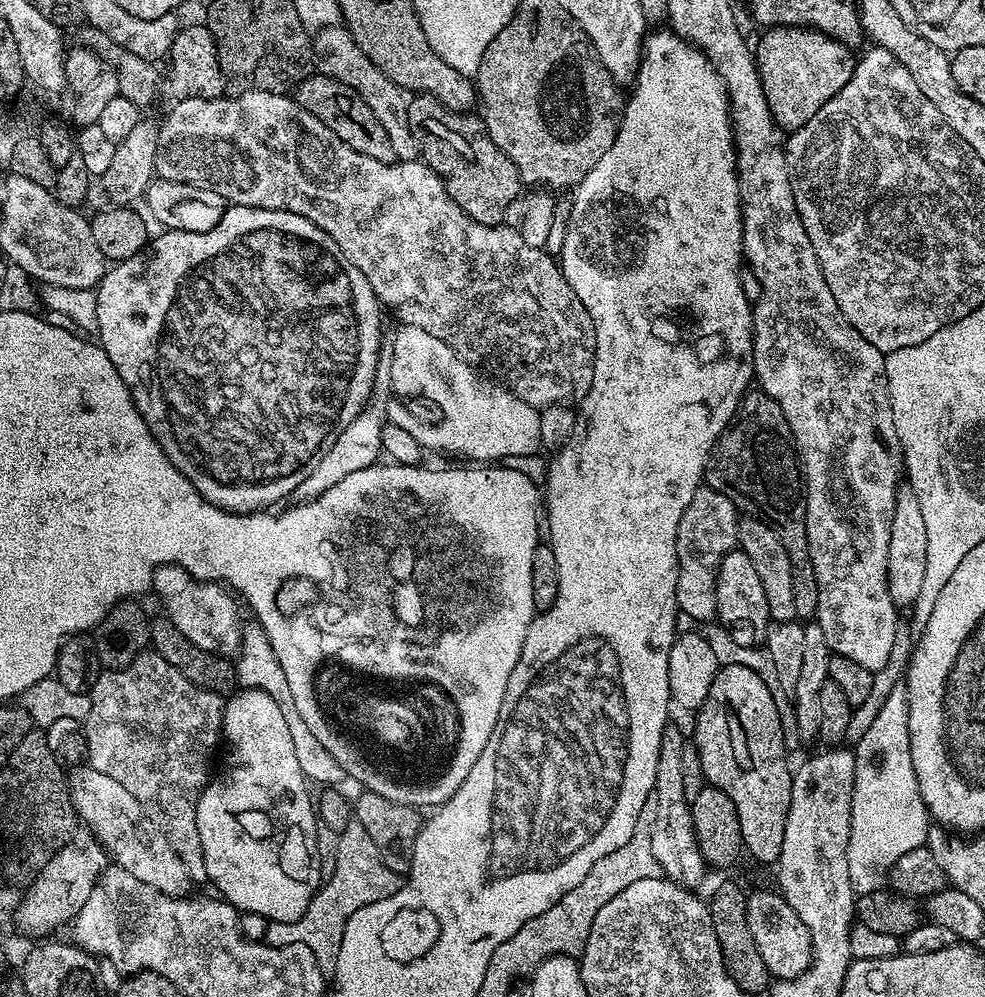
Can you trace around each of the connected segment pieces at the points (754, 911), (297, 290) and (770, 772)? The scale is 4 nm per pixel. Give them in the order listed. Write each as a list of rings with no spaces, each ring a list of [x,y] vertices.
[[[779,891],[747,893],[746,926],[750,926],[750,934],[754,938],[754,946],[758,946],[758,954],[762,954],[762,962],[766,962],[769,973],[776,980],[793,980],[801,976],[812,961],[812,939],[810,930],[802,918],[786,902]]]
[[[241,204],[225,207],[222,222],[214,230],[205,232],[174,232],[164,230],[161,236],[151,241],[134,258],[126,258],[105,271],[96,285],[98,322],[95,335],[104,353],[114,362],[114,370],[126,382],[134,398],[136,408],[144,415],[148,428],[162,446],[171,462],[181,474],[212,504],[229,512],[258,512],[276,506],[283,496],[291,497],[298,482],[307,478],[314,466],[322,462],[326,450],[358,418],[358,414],[373,399],[372,387],[376,381],[376,367],[380,361],[380,312],[382,305],[377,300],[370,282],[338,250],[334,238],[330,238],[314,222],[293,212],[269,208],[247,208]]]
[[[725,664],[717,671],[710,686],[710,694],[695,716],[694,747],[701,759],[705,781],[711,787],[722,790],[722,794],[726,794],[730,802],[734,802],[734,810],[738,810],[738,826],[742,826],[743,851],[747,855],[749,852],[760,864],[775,865],[782,854],[782,838],[786,838],[793,769],[788,768],[788,760],[784,757],[786,730],[778,718],[778,706],[774,706],[774,698],[766,682],[762,682],[762,678],[758,678],[758,674],[750,670],[750,666]]]

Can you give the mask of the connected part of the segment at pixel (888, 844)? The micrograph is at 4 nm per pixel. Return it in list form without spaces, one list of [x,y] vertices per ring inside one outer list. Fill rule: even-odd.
[[[903,683],[894,686],[878,710],[874,722],[854,744],[856,777],[852,795],[848,869],[850,886],[856,896],[881,891],[891,868],[910,850],[928,843],[930,817],[918,790],[918,778],[910,758],[908,729],[908,689]]]

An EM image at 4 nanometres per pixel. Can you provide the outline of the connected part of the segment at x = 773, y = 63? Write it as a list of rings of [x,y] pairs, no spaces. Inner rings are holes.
[[[780,24],[777,28],[765,27],[761,32],[764,33],[761,34],[760,41],[754,44],[754,55],[762,90],[766,94],[766,102],[770,106],[770,114],[777,129],[791,134],[806,126],[806,122],[810,122],[810,118],[814,118],[814,114],[818,114],[818,110],[822,110],[822,106],[826,106],[826,102],[830,102],[830,98],[834,98],[834,94],[838,94],[838,90],[842,90],[846,82],[850,82],[856,69],[857,57],[852,56],[853,49],[849,45],[813,28]]]

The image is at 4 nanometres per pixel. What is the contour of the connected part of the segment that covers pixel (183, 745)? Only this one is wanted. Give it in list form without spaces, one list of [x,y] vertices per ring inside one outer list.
[[[145,650],[139,652],[134,658],[134,662],[130,662],[130,666],[126,666],[122,670],[114,670],[113,672],[104,670],[99,673],[90,684],[90,714],[83,720],[84,733],[86,734],[86,746],[88,754],[87,763],[95,771],[101,771],[107,777],[114,778],[119,785],[126,786],[134,798],[138,800],[149,819],[159,827],[166,838],[170,840],[170,844],[174,846],[174,851],[182,860],[186,870],[189,871],[189,878],[194,882],[202,882],[208,880],[206,874],[206,858],[202,858],[202,838],[198,838],[198,798],[202,794],[204,787],[208,785],[212,768],[212,755],[216,752],[216,747],[221,747],[222,733],[224,731],[224,705],[225,697],[219,692],[211,692],[202,686],[198,686],[194,682],[190,682],[190,678],[186,678],[186,674],[182,674],[182,670],[178,670],[178,666],[170,666],[170,662],[166,662],[166,658],[162,658],[162,654],[158,654],[155,650]]]

